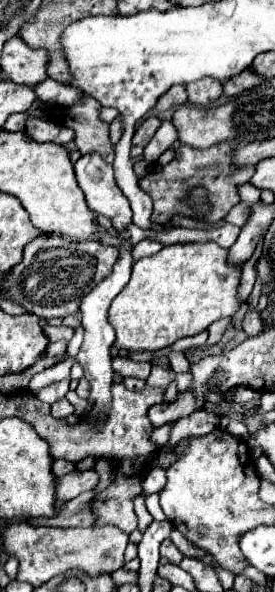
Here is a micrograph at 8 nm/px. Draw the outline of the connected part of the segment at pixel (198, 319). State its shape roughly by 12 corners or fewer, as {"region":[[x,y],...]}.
{"region":[[215,241],[133,265],[115,347],[159,351],[241,307],[243,265]]}

